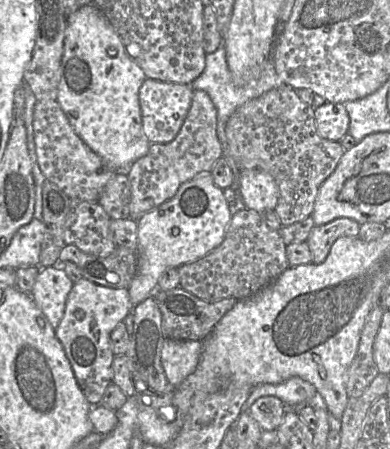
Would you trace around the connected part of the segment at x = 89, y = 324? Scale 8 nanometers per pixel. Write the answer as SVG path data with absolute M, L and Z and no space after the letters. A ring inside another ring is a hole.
M86 278L75 282L68 294L65 313L55 334L70 361L78 385L91 405L101 403L106 388L112 383L115 354L111 349L110 335L132 309L128 289L101 286Z

